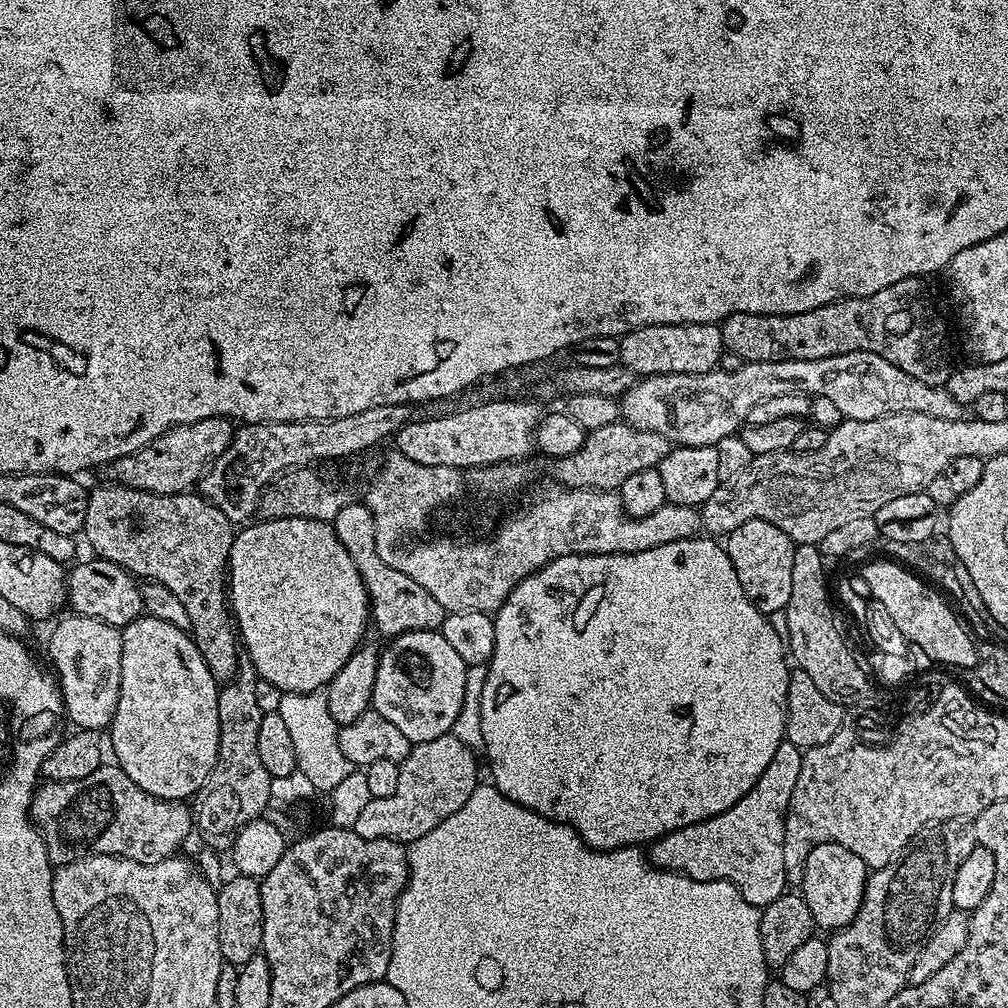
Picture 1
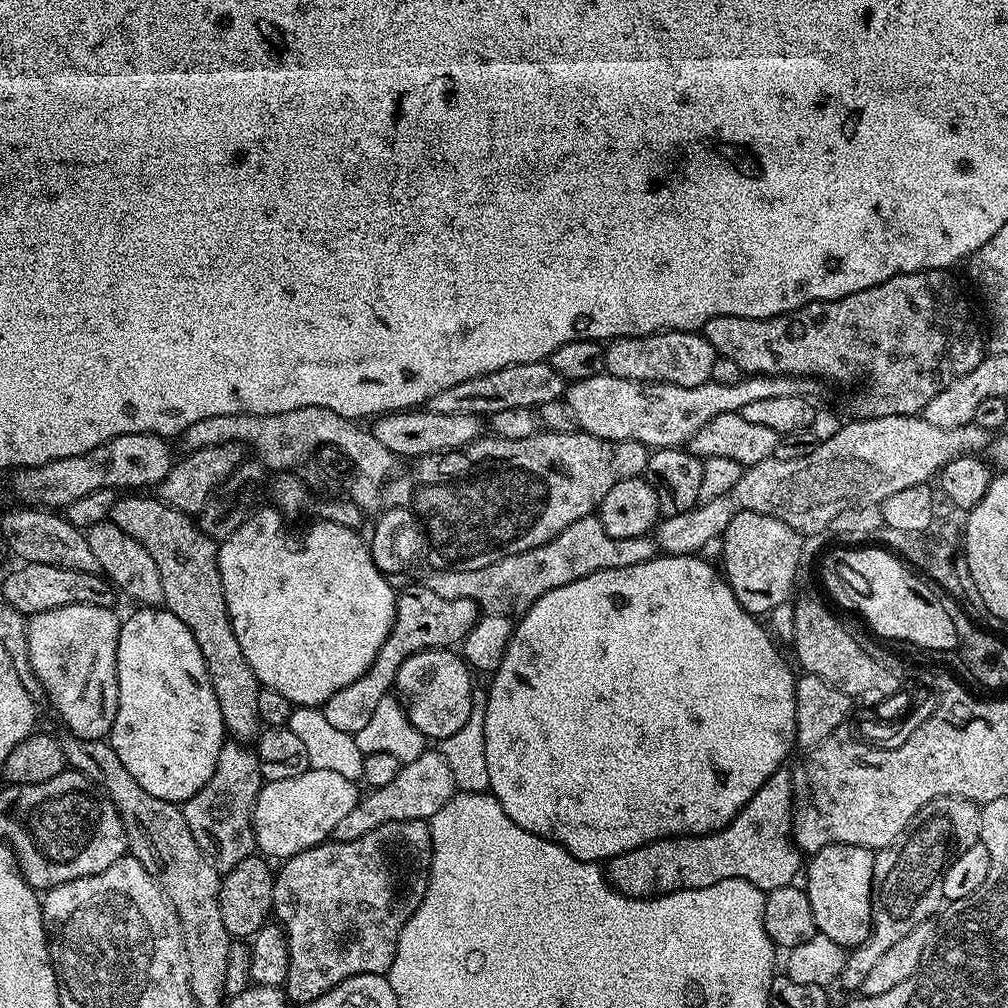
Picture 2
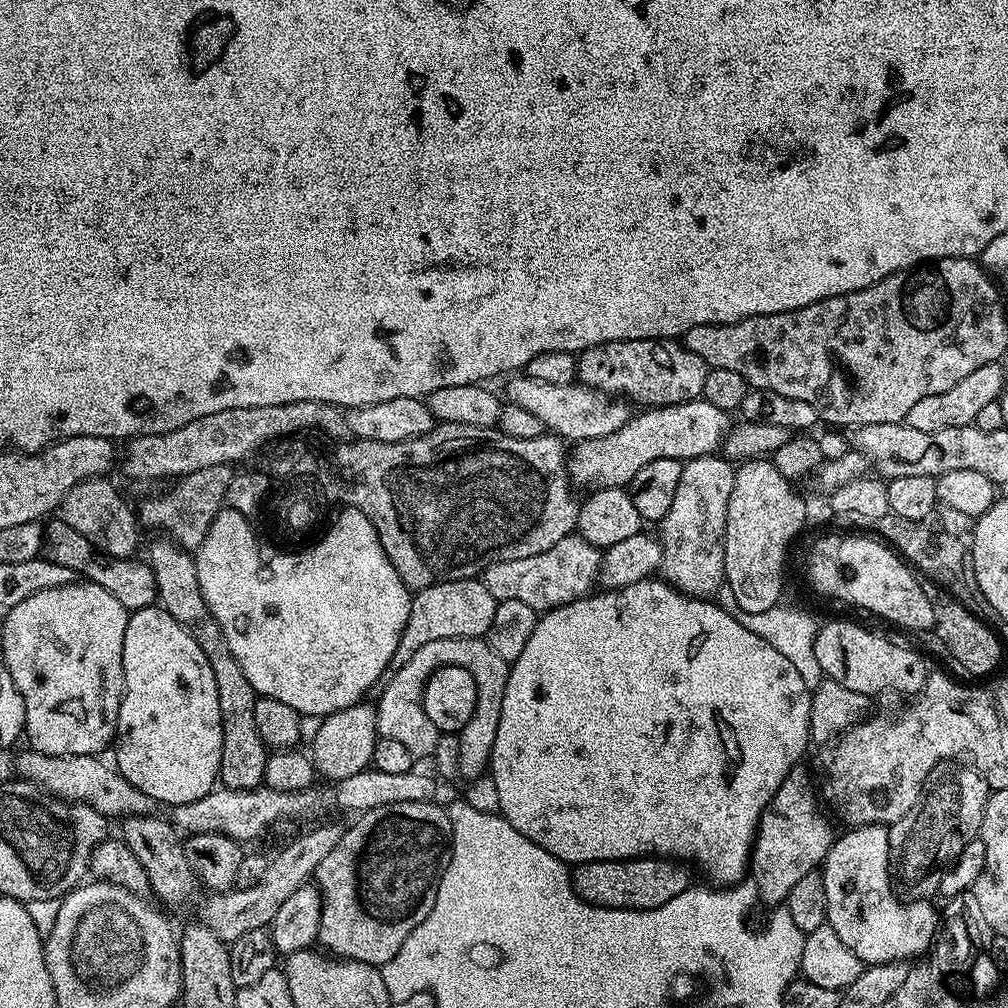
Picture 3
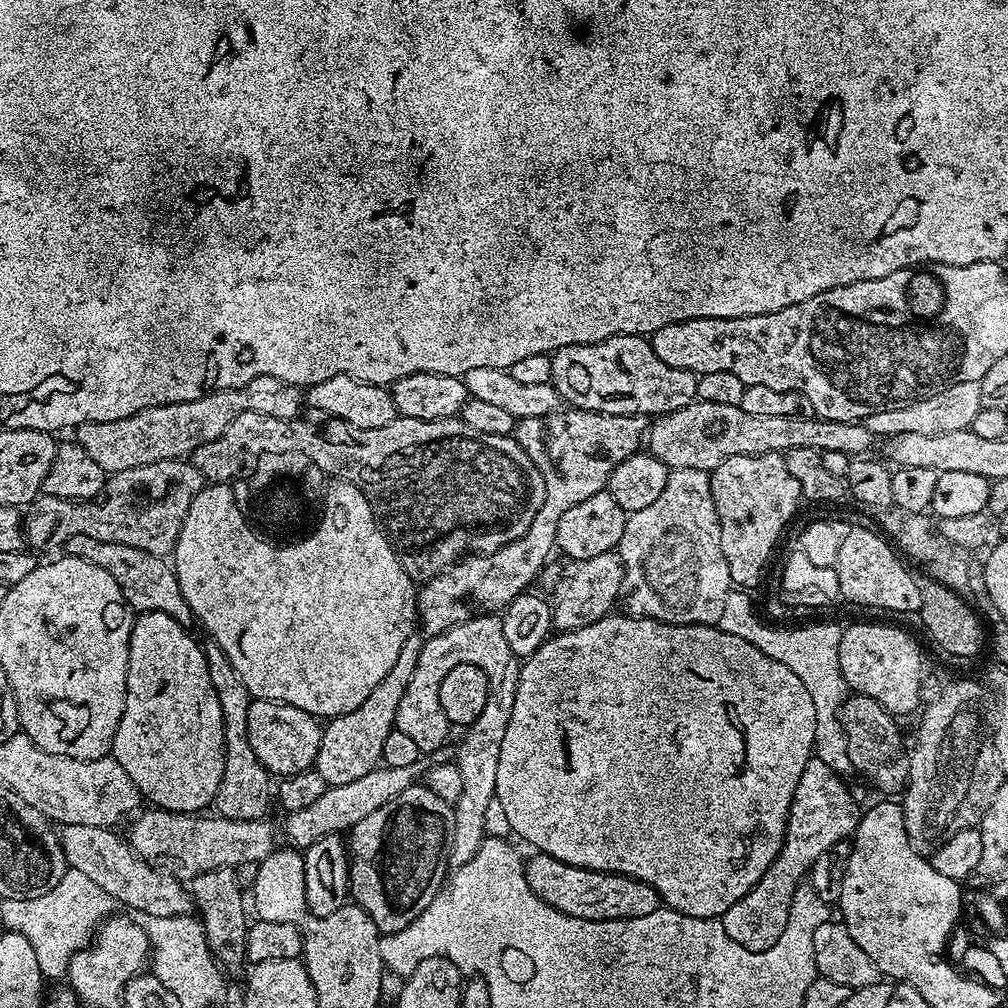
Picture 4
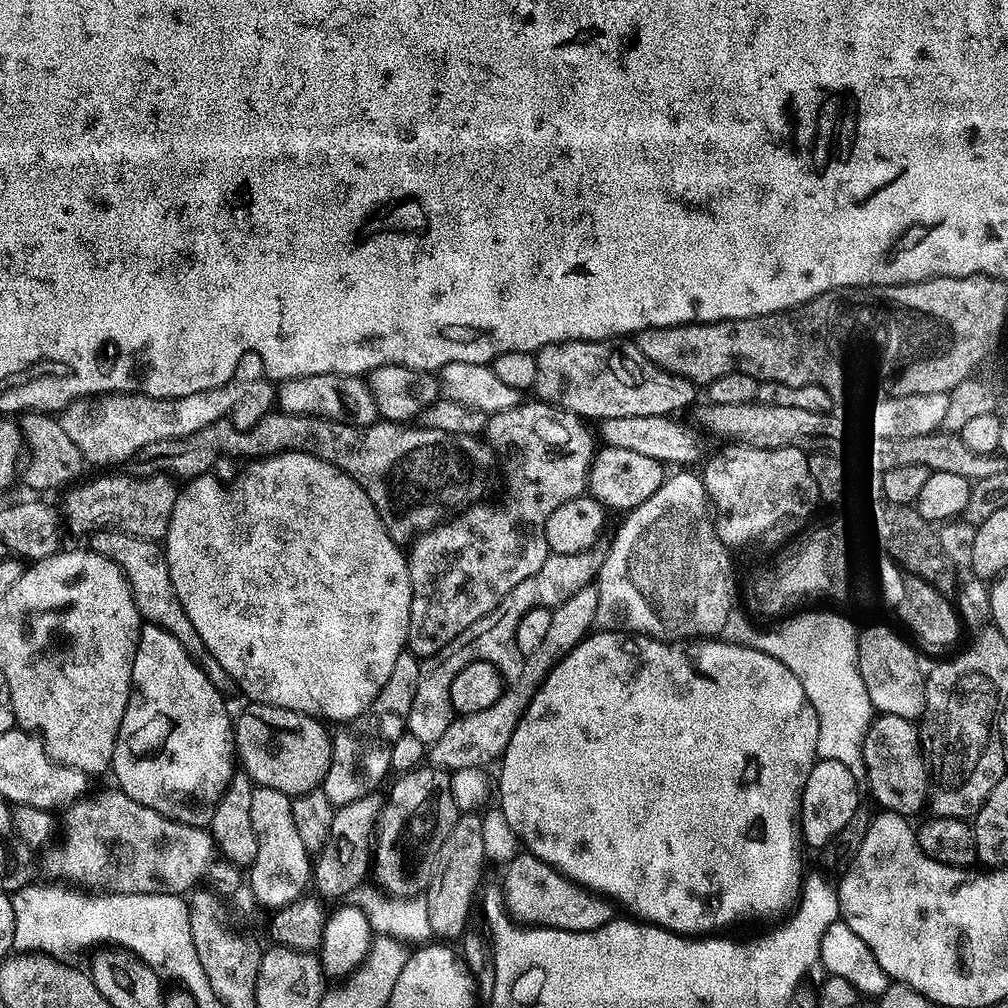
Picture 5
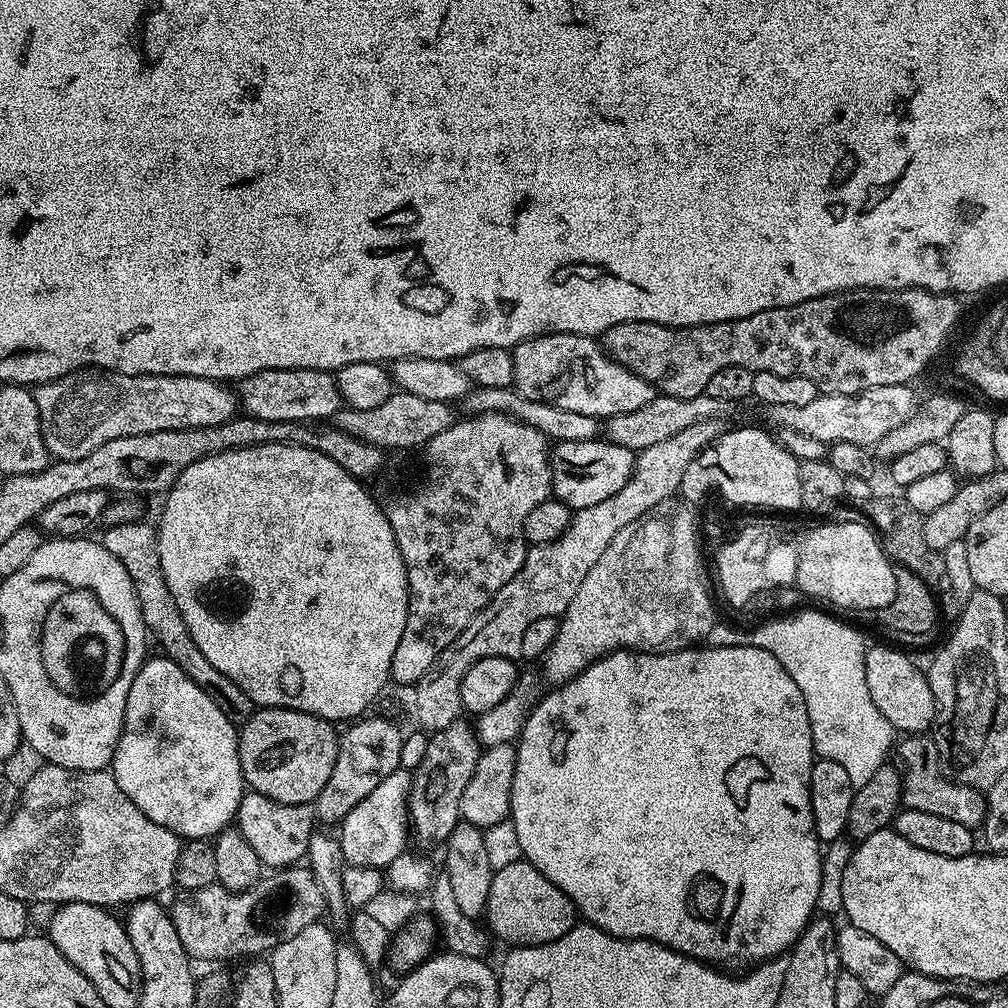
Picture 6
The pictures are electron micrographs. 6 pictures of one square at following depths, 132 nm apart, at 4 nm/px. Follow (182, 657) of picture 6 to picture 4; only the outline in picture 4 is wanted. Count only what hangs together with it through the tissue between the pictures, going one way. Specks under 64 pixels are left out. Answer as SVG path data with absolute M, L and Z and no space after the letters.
M74 534L62 548L67 555L94 562L94 566L102 566L102 570L109 572L114 582L118 582L133 613L161 612L170 614L170 618L174 618L182 625L188 626L193 623L194 617L190 606L186 598L182 598L182 586L178 586L176 569L165 557L155 556L146 550L138 550L134 546L118 542L95 540L86 534Z

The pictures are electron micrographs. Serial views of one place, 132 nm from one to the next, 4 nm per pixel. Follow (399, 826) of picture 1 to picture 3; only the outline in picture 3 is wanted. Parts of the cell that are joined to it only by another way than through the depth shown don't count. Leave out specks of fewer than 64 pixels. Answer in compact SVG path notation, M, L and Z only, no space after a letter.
M343 823L322 824L294 837L276 857L269 859L266 874L256 884L248 887L237 886L223 894L205 895L199 919L225 942L242 938L242 934L250 934L250 930L268 928L282 907L282 902L286 902L290 894L305 887L315 877L318 866L329 856L330 850L334 850L334 846L342 842L344 830Z

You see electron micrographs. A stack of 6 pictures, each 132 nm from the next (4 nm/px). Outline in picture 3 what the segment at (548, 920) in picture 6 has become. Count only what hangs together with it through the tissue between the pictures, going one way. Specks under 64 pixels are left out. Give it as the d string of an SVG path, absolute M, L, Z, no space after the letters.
M641 856L630 860L599 860L577 864L571 869L572 889L587 904L603 908L629 908L630 910L650 910L678 898L693 883L692 876L683 863L671 858Z

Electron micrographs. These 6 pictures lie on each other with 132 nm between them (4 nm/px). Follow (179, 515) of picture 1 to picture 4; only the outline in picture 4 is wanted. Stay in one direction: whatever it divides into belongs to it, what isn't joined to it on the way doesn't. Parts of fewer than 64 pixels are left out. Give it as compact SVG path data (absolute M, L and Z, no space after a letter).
M210 638L203 641L204 657L208 663L210 682L214 682L214 694L218 694L218 702L222 706L222 726L224 727L224 765L222 766L222 782L218 786L218 794L214 808L219 815L228 820L263 820L270 800L268 780L270 774L258 762L250 738L246 734L246 714L253 697L249 696L242 678L238 678L238 670L226 658L226 654Z

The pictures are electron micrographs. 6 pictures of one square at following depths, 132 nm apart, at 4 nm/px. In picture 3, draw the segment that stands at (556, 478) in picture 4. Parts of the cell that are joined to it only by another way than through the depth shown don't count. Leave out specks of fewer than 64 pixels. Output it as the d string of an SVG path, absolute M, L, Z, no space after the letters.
M703 398L683 400L681 404L652 406L641 412L644 413L641 416L633 415L621 428L614 430L614 434L606 434L602 438L594 438L593 440L581 440L573 447L576 448L573 452L571 449L567 462L569 479L573 485L585 484L588 490L624 488L631 485L634 474L638 474L638 470L642 470L642 466L646 466L658 458L687 462L699 456L713 455L723 445L724 437L727 436L730 427L729 413L712 406Z

